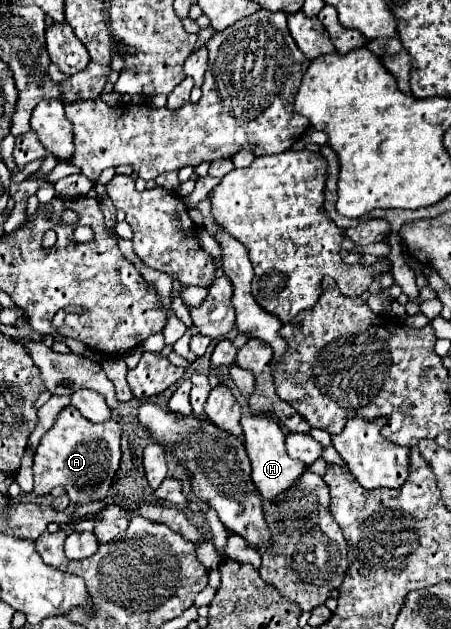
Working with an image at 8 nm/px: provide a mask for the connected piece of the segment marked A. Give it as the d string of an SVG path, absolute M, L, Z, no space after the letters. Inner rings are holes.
M72 405L64 407L36 449L34 493L48 495L54 487L62 487L72 503L86 505L90 501L104 499L114 473L120 467L120 435L122 427L114 419L92 423L84 419Z

